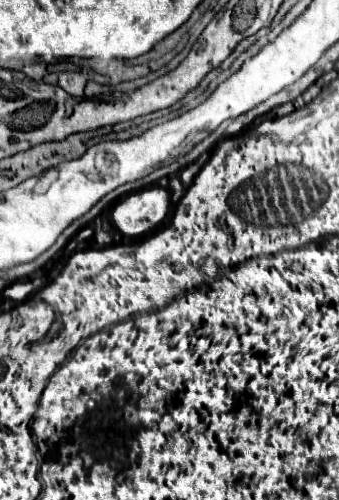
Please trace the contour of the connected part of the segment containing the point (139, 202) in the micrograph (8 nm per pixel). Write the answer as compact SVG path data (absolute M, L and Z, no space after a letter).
M149 188L125 196L113 208L111 220L121 234L141 236L163 222L165 208L169 208L169 194L163 188Z

